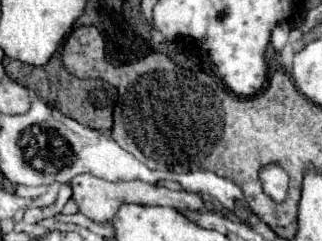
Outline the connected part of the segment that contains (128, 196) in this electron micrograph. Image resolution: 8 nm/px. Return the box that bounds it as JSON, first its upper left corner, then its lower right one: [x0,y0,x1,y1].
[72,175,204,223]

